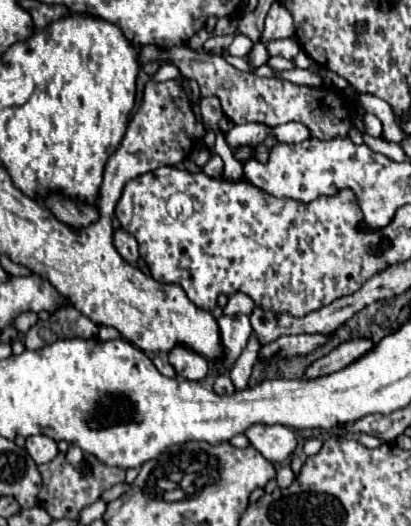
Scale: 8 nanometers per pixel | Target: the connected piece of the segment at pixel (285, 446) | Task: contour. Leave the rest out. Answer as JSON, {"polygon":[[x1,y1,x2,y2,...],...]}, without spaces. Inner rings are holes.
{"polygon":[[251,425,245,435,249,437,251,445,273,463,283,463,297,447,295,433,283,425]]}

